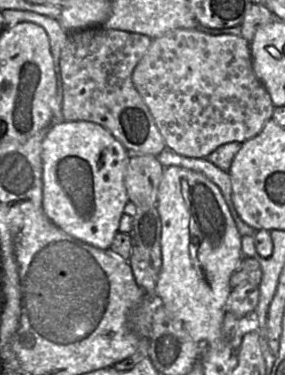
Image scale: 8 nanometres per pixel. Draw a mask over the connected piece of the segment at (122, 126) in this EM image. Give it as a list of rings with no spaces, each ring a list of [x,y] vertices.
[[[101,27],[68,32],[59,61],[63,120],[99,124],[130,154],[158,156],[165,148],[164,140],[132,82],[133,70],[151,42],[143,34]]]

